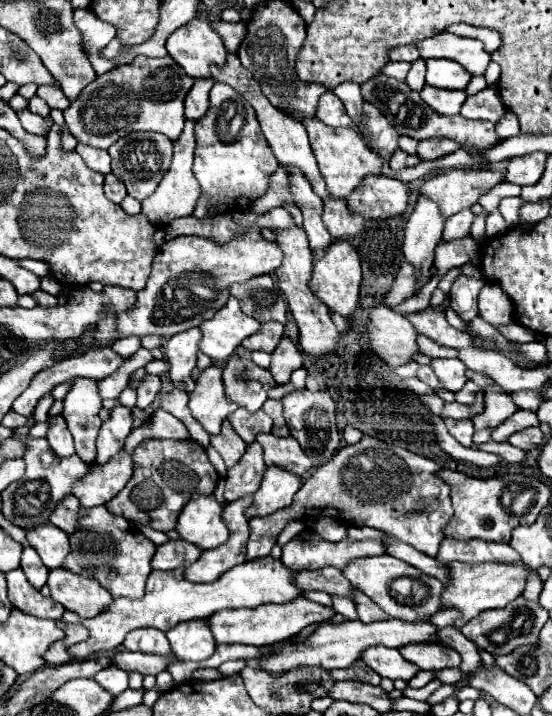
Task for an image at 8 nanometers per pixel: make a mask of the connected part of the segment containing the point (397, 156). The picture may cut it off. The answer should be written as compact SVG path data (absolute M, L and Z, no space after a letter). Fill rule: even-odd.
M396 149L388 163L390 163L390 169L394 169L394 171L402 171L402 169L406 169L406 167L414 167L414 165L418 165L420 159L418 159L416 155L408 155L408 153Z

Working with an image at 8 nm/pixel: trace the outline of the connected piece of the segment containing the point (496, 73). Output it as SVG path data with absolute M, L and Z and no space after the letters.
M491 61L484 74L485 79L487 81L487 85L495 86L499 81L500 74L501 74L500 66L494 61Z

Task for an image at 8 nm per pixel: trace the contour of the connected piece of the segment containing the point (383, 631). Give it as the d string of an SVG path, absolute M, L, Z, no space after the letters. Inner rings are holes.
M388 619L388 621L376 621L376 623L362 623L362 621L344 621L340 625L320 625L304 643L294 643L288 641L282 651L270 655L264 663L262 669L268 669L272 673L282 673L292 667L300 665L322 665L326 669L346 669L352 667L364 649L374 647L374 645L384 645L384 647L402 647L408 643L426 643L434 639L434 633L438 631L436 625L432 623L406 623L400 619Z

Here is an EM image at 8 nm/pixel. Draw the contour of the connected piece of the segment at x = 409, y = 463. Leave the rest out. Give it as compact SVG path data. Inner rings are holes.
M364 435L358 443L342 447L328 463L320 465L302 483L290 507L266 517L250 519L246 559L270 555L278 533L290 521L318 515L328 515L346 525L368 525L384 533L388 531L400 541L434 557L444 539L444 525L452 517L450 487L436 475L438 469L440 465L428 457Z

